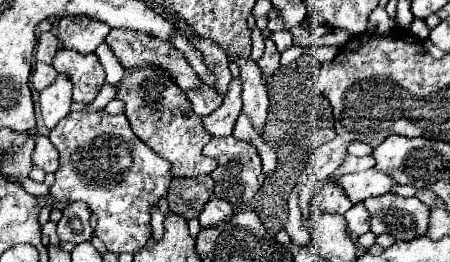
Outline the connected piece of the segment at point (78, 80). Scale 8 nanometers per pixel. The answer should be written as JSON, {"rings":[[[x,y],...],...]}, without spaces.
{"rings":[[[59,50],[53,58],[53,68],[71,78],[73,102],[93,102],[105,80],[105,72],[95,54]]]}

